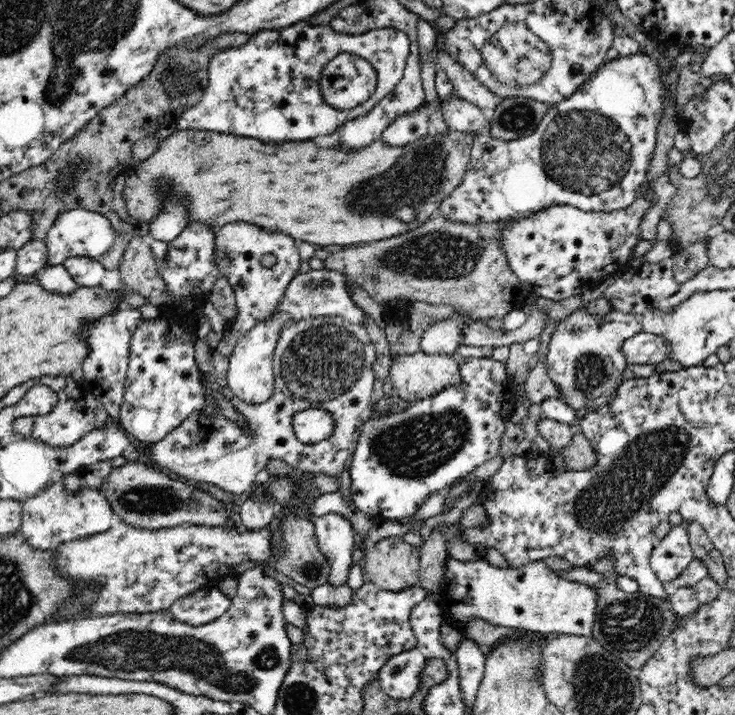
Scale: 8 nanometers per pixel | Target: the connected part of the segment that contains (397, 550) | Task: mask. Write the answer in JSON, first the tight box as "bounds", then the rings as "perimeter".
{"bounds":[362,537,419,592],"perimeter":[[[403,537],[384,538],[365,550],[362,569],[375,588],[392,592],[404,590],[419,584],[419,547],[406,543]]]}

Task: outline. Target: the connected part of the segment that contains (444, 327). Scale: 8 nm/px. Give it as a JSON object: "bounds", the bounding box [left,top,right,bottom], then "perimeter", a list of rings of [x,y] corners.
{"bounds":[421,314,474,354],"perimeter":[[[454,314],[442,322],[432,324],[421,339],[421,350],[426,354],[450,354],[460,348],[465,325],[474,320],[465,314]]]}

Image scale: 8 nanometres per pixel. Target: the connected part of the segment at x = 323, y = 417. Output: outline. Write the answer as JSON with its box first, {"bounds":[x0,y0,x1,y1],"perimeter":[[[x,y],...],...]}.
{"bounds":[292,407,335,444],"perimeter":[[[314,407],[297,412],[292,426],[296,438],[304,444],[316,444],[332,436],[335,420],[326,410]]]}

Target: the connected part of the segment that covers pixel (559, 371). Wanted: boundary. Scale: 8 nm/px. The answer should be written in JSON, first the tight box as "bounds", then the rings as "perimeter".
{"bounds":[544,307,643,413],"perimeter":[[[582,307],[566,316],[558,324],[556,333],[550,339],[548,352],[546,352],[544,359],[550,379],[560,390],[560,399],[576,412],[585,409],[586,413],[589,413],[590,411],[596,412],[616,398],[616,392],[625,379],[624,374],[632,366],[622,352],[622,345],[626,339],[632,338],[643,330],[641,317],[634,313],[612,310],[608,314],[590,314],[585,307]]]}

